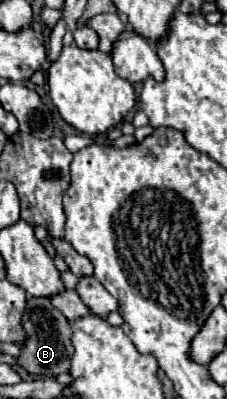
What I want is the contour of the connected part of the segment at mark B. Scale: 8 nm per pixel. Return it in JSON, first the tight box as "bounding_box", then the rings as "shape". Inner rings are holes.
{"bounding_box":[17,298,73,376],"shape":[[[27,298],[27,306],[21,316],[27,340],[21,344],[17,364],[33,376],[57,376],[69,370],[69,358],[73,356],[73,346],[69,342],[69,320],[49,302],[49,298]]]}

